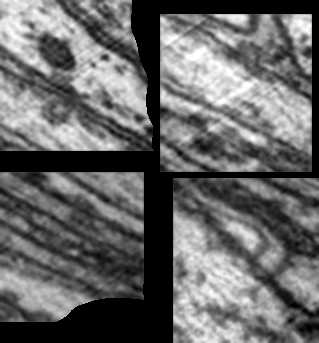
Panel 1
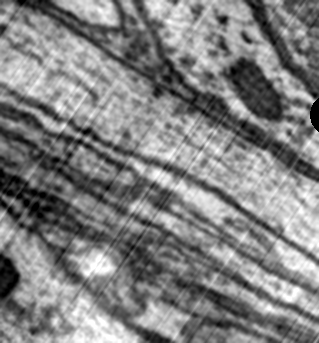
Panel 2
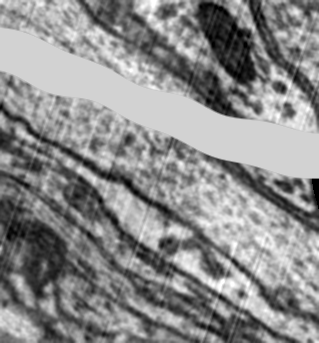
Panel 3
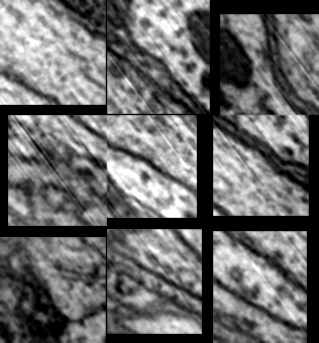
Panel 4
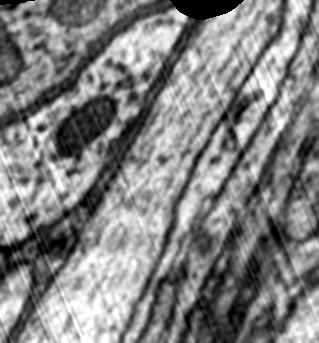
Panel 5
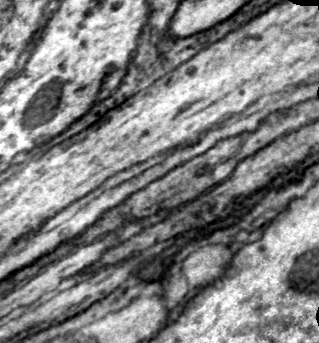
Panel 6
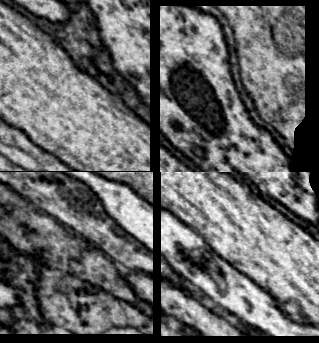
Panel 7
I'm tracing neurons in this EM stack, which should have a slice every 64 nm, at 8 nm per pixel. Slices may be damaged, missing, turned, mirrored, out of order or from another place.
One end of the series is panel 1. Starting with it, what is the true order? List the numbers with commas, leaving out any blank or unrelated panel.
1, 6, 2, 5, 3, 7, 4

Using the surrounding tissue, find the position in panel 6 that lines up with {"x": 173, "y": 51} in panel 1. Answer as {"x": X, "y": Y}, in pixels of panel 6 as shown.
{"x": 234, "y": 68}

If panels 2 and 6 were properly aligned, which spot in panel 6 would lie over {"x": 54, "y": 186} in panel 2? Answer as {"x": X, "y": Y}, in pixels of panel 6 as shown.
{"x": 253, "y": 186}

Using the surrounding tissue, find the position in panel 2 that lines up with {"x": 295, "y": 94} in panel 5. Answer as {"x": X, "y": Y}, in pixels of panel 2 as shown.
{"x": 271, "y": 293}

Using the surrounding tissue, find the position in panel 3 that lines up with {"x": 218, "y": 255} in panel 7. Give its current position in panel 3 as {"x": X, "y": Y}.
{"x": 208, "y": 245}

